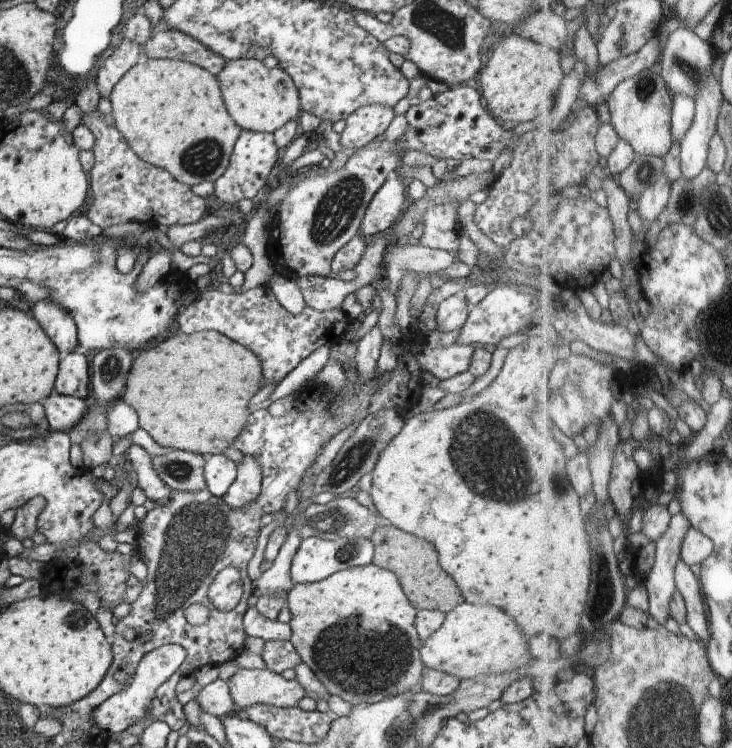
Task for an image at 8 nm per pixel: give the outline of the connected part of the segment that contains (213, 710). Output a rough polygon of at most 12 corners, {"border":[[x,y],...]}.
{"border":[[219,678],[196,692],[204,712],[221,719],[237,712]]}

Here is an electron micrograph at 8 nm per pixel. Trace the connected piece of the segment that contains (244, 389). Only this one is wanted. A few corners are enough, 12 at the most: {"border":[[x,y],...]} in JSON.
{"border":[[215,331],[134,354],[122,400],[161,447],[233,447],[258,356]]}

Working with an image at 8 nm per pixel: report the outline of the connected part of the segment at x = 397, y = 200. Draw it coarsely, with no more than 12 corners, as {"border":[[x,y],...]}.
{"border":[[393,175],[372,198],[360,230],[392,230],[409,199]]}

